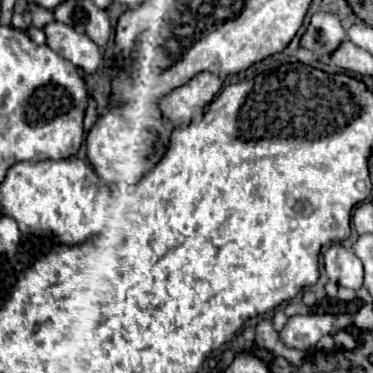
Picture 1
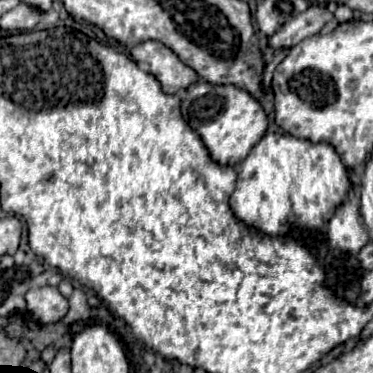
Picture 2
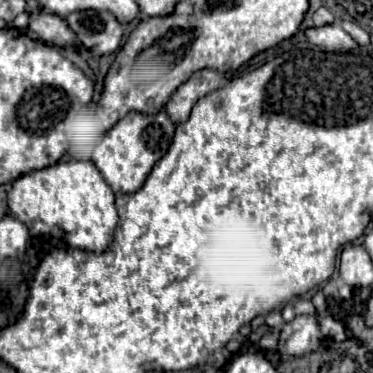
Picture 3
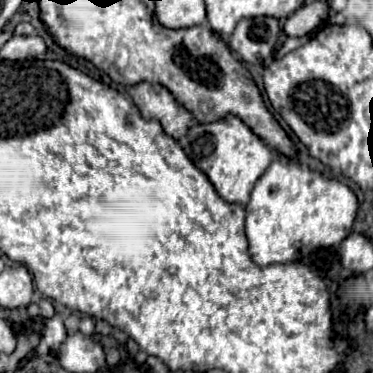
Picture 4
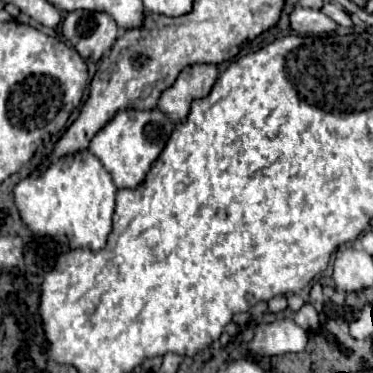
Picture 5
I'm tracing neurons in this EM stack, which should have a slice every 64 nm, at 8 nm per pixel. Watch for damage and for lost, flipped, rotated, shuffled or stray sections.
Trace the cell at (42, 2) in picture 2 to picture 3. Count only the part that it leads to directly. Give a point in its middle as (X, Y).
(321, 17)

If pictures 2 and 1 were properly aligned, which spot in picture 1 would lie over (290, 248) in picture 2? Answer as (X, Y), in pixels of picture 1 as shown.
(56, 261)

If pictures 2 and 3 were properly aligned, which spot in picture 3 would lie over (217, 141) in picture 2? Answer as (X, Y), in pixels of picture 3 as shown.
(137, 169)

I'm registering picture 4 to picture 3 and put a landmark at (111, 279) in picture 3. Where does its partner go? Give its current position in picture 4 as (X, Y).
(254, 288)

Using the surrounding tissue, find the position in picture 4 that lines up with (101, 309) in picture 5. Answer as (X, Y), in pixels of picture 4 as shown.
(261, 319)

